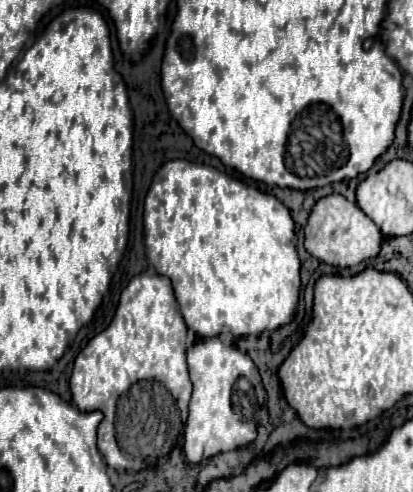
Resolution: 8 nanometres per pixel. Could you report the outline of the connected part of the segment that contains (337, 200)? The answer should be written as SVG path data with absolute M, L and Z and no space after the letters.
M330 194L320 198L308 216L308 224L304 228L304 246L306 250L332 266L356 266L366 258L374 258L380 252L384 236L378 226L354 204L348 202L342 194Z

